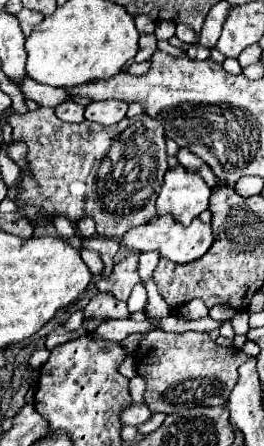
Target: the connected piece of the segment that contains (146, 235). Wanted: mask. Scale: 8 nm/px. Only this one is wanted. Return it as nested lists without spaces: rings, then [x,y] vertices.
[[[171,214],[157,218],[155,222],[137,226],[133,230],[129,230],[123,236],[123,244],[137,250],[137,252],[147,252],[147,250],[157,250],[161,256],[177,262],[177,264],[187,264],[193,262],[197,258],[201,258],[213,244],[213,230],[211,224],[203,224],[199,218],[195,218],[189,226],[183,226],[181,222],[175,222],[175,218],[171,218]]]

